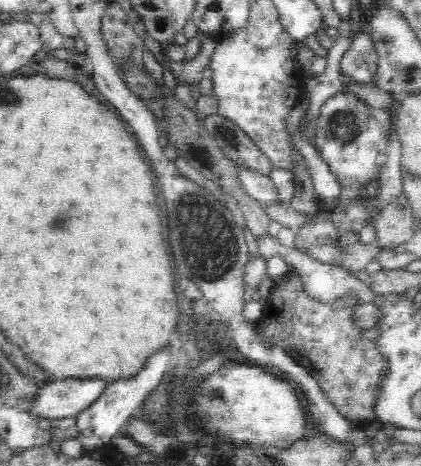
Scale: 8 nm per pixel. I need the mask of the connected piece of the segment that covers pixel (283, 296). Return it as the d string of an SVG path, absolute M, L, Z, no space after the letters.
M291 267L263 300L265 307L256 325L259 336L308 368L322 393L344 419L365 426L374 423L377 420L374 405L388 373L388 362L378 344L364 337L363 329L354 323L358 300L354 296L333 302L316 300L306 294L300 273Z

